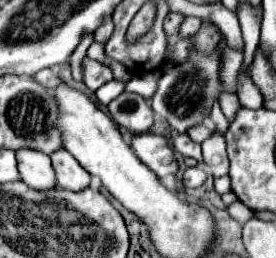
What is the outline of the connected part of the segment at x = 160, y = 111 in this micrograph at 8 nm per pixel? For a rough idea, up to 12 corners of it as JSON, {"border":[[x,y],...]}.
{"border":[[204,19],[196,53],[164,73],[152,109],[184,133],[222,91],[218,27]]}

